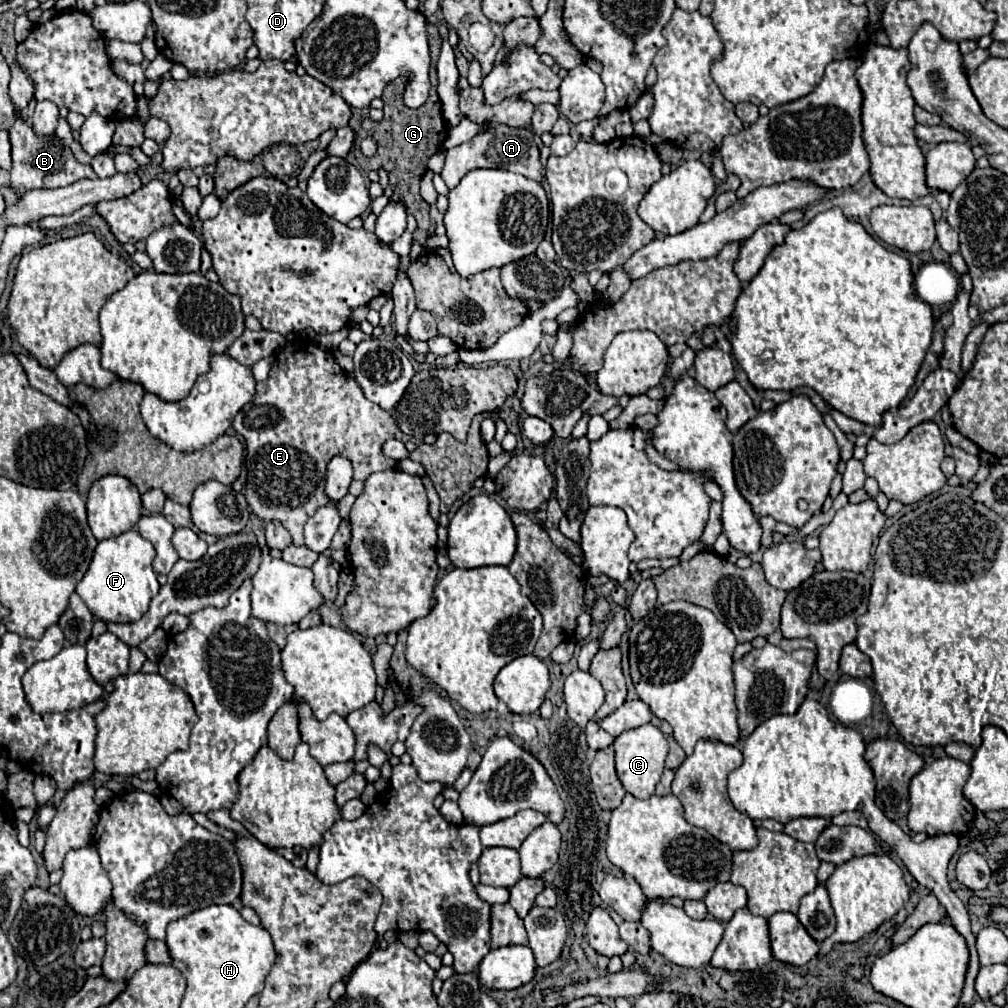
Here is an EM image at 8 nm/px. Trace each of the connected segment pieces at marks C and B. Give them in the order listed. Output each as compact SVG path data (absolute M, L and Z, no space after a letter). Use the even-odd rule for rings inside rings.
M644 724L644 726L622 732L614 740L614 750L616 750L616 772L626 792L630 792L636 798L652 796L654 786L664 772L664 760L668 754L668 742L664 734L654 724Z
M22 118L14 122L10 128L10 142L12 142L12 188L26 192L32 188L62 188L70 186L80 178L96 178L92 166L80 164L70 146L62 142L58 136L40 136L34 132L30 124L26 124Z

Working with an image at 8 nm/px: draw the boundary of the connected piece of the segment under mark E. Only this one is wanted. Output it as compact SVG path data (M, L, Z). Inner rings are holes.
M294 340L284 346L280 354L276 354L276 362L270 368L270 374L264 382L256 384L256 396L252 404L246 404L232 422L238 436L246 440L246 466L248 480L244 488L244 496L250 508L264 522L280 520L286 530L292 534L294 544L304 544L302 528L306 520L320 508L330 504L324 496L324 474L326 466L332 458L340 456L352 462L354 480L366 480L370 474L380 470L392 470L398 462L384 454L384 444L396 438L398 424L394 418L366 400L354 378L350 378L322 348L314 342Z

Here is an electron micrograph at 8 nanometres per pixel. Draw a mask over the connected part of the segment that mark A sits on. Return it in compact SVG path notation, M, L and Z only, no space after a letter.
M494 128L494 132L486 130L476 134L472 140L450 148L446 154L446 164L442 168L442 180L446 186L452 190L458 186L458 182L468 174L470 170L476 168L500 168L500 170L510 170L516 174L522 174L532 180L540 180L540 152L538 146L534 144L534 134L526 128Z

